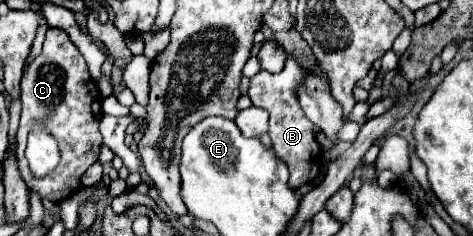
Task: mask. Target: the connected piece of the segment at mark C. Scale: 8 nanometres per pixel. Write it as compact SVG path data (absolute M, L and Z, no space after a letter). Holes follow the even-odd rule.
M50 27L46 31L42 53L26 67L22 75L20 91L22 91L22 117L20 117L18 147L16 147L20 175L24 183L30 189L34 189L40 197L48 197L50 201L60 203L82 187L80 177L92 163L98 161L98 153L102 145L102 135L98 131L98 123L102 119L102 109L100 109L102 97L100 97L98 85L90 77L84 57L76 49L76 45L68 39L68 35L62 29ZM36 121L44 123L46 131L58 141L58 149L60 149L58 167L42 179L30 173L28 161L24 157L28 131Z

